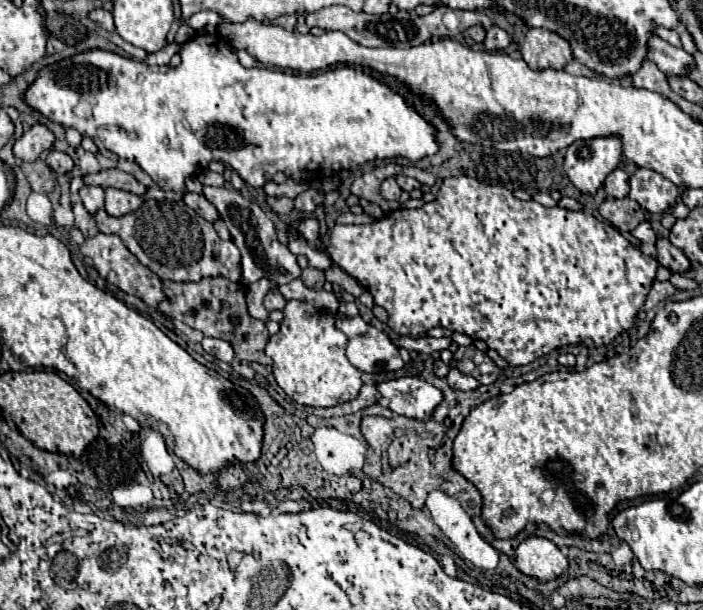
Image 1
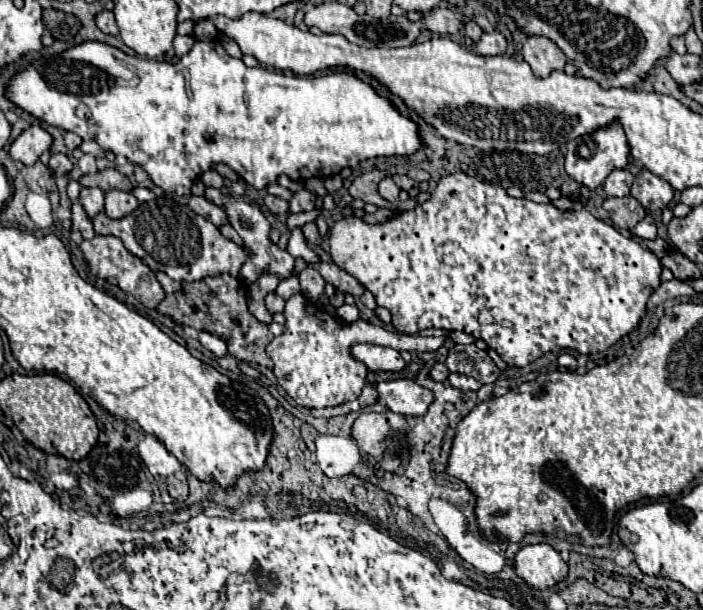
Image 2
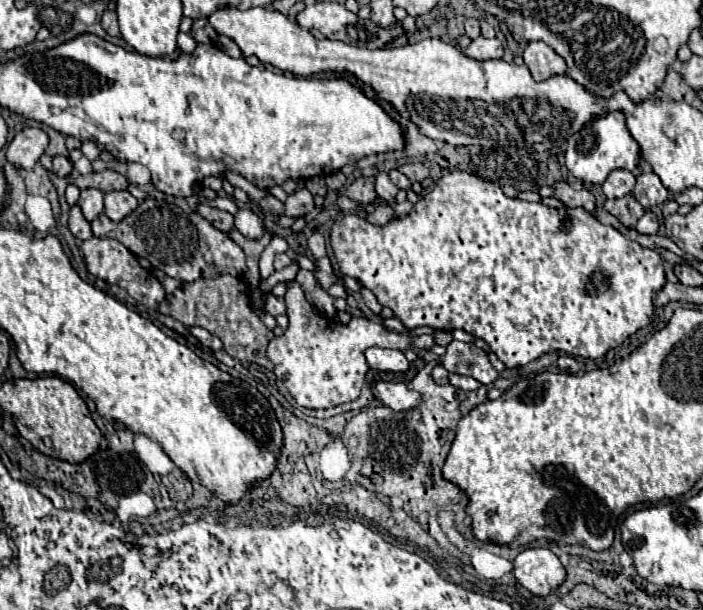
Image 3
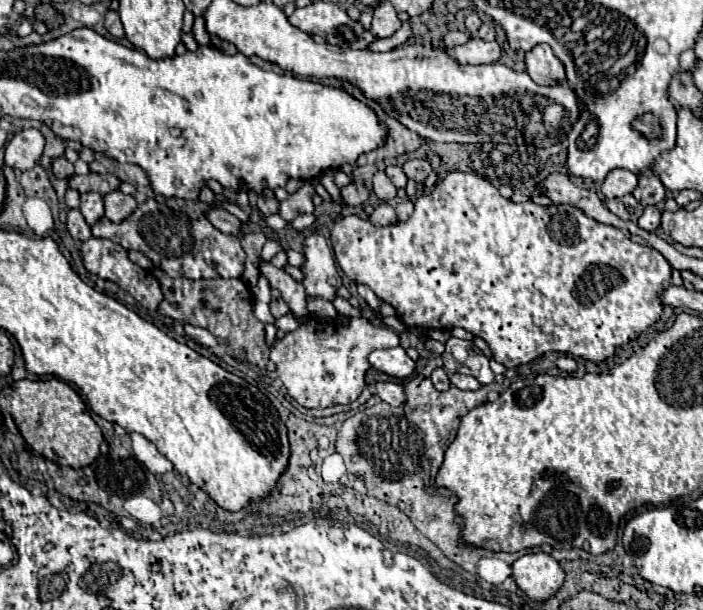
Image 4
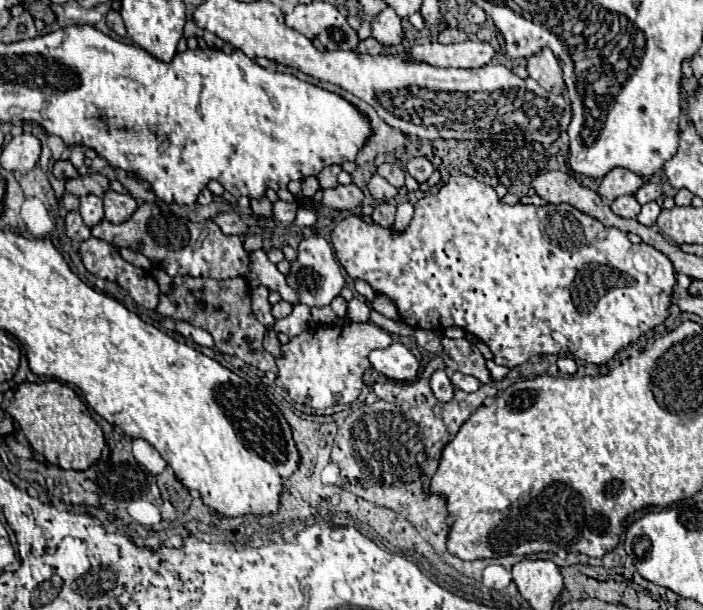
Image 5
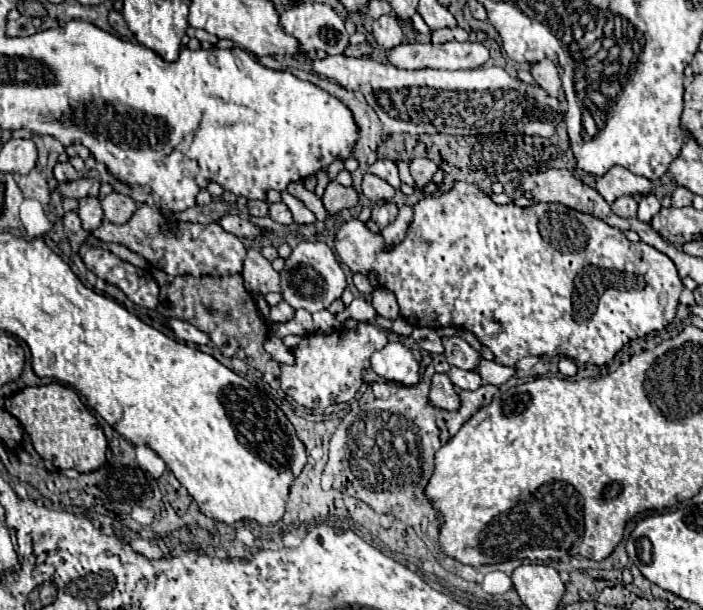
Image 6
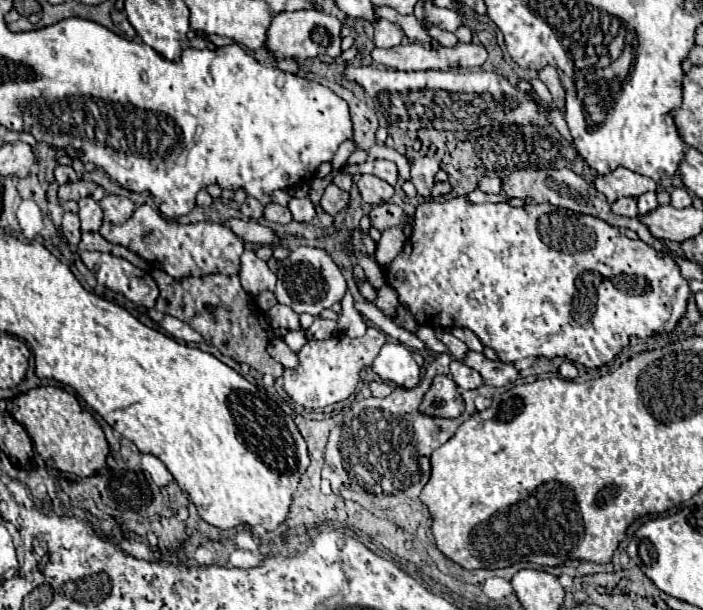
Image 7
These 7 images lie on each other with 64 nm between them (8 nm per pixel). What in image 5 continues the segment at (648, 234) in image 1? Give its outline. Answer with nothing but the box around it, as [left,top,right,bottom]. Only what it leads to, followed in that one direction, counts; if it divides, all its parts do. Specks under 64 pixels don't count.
[638,202,662,226]

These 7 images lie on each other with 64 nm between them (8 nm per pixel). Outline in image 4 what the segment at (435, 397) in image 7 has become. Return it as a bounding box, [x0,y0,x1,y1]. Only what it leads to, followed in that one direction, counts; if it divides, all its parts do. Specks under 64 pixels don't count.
[432,368,450,390]

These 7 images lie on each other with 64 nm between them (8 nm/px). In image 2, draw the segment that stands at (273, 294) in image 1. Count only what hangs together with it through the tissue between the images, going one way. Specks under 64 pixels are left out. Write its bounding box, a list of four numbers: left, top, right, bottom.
[266,294,284,314]

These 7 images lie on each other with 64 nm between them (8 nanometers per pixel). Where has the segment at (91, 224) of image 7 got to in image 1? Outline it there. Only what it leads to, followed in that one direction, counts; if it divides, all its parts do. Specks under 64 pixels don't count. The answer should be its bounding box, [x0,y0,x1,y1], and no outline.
[80,186,104,214]

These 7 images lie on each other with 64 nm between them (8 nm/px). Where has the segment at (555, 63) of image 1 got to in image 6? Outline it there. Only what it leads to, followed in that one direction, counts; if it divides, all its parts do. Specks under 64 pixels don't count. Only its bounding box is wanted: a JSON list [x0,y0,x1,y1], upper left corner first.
[530,58,564,102]

